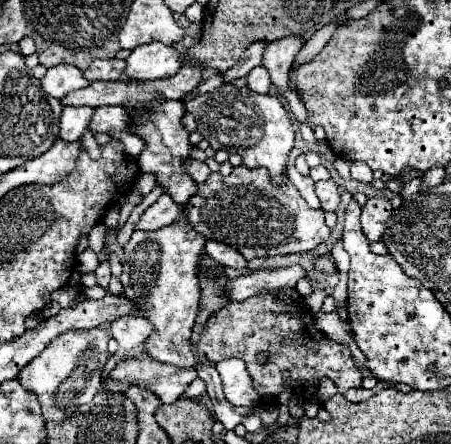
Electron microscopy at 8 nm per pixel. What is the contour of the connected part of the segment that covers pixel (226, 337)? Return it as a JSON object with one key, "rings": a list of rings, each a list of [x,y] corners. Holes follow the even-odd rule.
{"rings":[[[257,294],[243,302],[231,302],[223,310],[215,312],[203,328],[197,354],[209,362],[221,362],[225,358],[239,358],[247,364],[249,374],[253,376],[255,388],[261,394],[261,402],[269,404],[277,398],[283,388],[281,374],[289,370],[291,376],[307,382],[319,382],[323,376],[329,376],[341,394],[349,388],[361,386],[361,372],[355,368],[353,356],[345,344],[339,344],[319,332],[311,322],[313,314],[301,306],[287,306],[275,300],[273,294]],[[269,352],[265,364],[259,362],[259,354]]]}

